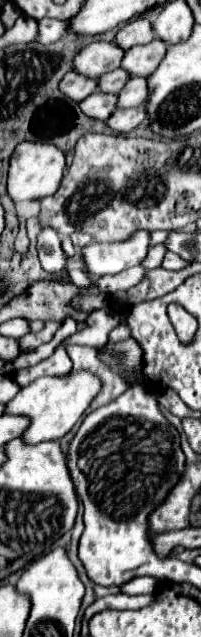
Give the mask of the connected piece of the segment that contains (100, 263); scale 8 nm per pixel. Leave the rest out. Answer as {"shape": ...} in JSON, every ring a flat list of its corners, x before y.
{"shape":[[135,230,127,240,121,242,91,242,81,250,81,256,87,264,87,270,101,278,105,274,117,274,121,270,139,266,149,252,151,232,149,230]]}

